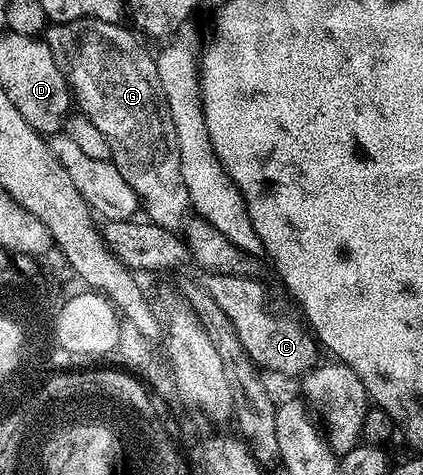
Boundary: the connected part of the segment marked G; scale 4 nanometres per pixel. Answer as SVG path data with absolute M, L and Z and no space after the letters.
M83 18L77 22L49 25L46 41L54 52L56 62L68 77L68 85L72 87L78 101L79 113L88 118L90 124L94 124L94 128L98 128L98 132L106 136L106 140L110 140L112 162L118 172L122 172L122 180L126 180L126 184L130 184L130 188L134 188L134 192L139 196L143 213L148 213L145 214L147 221L167 230L180 232L189 221L192 201L182 180L182 164L178 156L178 136L174 132L174 120L170 120L170 108L162 92L162 80L158 80L155 57L151 53L148 55L147 48L139 42L141 39L129 30L120 22Z

